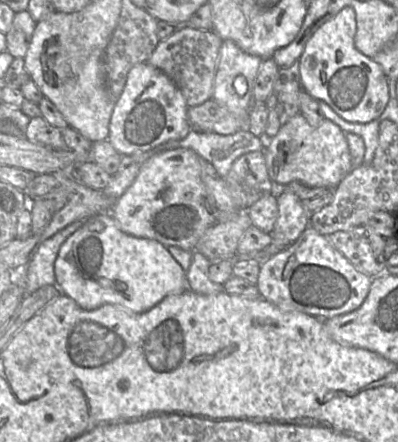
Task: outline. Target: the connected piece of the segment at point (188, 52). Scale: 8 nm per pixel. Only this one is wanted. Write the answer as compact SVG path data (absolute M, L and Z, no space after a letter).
M190 24L179 25L167 39L160 40L148 64L164 72L181 90L188 107L213 99L219 51L223 39L213 30L201 30Z

